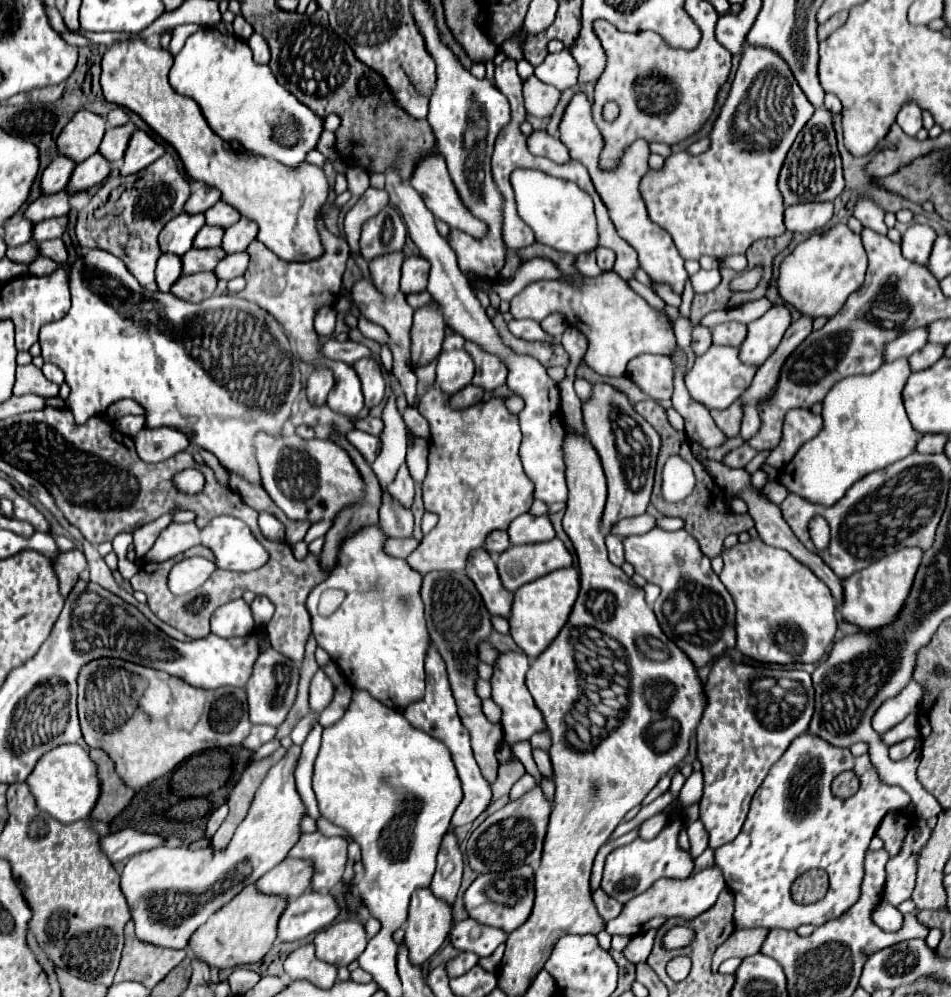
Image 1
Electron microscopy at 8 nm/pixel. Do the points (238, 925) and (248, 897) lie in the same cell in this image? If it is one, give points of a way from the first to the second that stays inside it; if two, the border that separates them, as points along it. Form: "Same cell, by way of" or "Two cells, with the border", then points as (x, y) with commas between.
Same cell, by way of (246, 912)

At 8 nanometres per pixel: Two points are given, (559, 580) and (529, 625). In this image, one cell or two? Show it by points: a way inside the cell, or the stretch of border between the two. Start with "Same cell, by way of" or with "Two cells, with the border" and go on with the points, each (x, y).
Same cell, by way of (527, 621)

